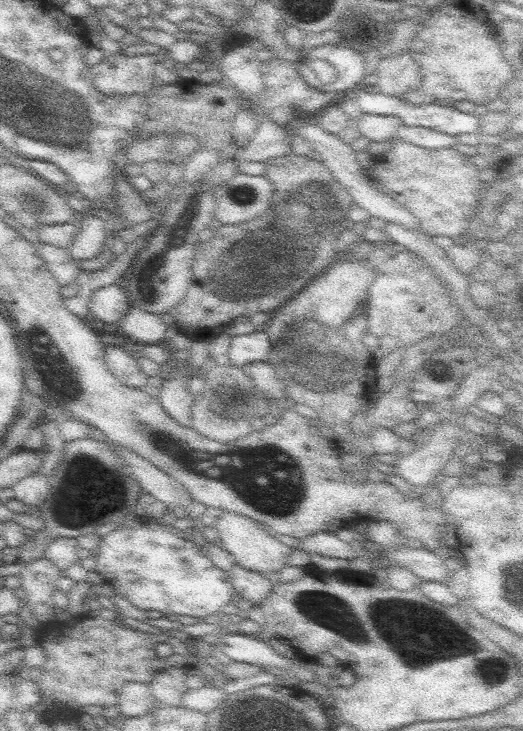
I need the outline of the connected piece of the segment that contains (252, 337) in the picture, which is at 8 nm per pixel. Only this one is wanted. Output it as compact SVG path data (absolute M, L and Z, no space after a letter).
M259 327L250 334L232 337L229 357L234 365L243 367L252 362L266 362L272 350L272 341L265 327Z

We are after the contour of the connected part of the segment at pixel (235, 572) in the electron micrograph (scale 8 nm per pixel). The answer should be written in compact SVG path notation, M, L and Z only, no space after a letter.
M236 562L232 565L231 581L239 602L252 601L257 606L270 596L274 585L266 575L246 570Z

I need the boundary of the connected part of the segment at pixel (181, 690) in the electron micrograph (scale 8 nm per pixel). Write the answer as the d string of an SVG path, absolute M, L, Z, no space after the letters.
M168 668L162 670L149 684L151 692L158 704L178 706L187 693L187 668Z

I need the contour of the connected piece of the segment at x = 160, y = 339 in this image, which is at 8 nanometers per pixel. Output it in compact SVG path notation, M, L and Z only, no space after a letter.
M131 306L119 327L140 346L165 343L164 336L168 326L162 315L148 312L140 307Z

